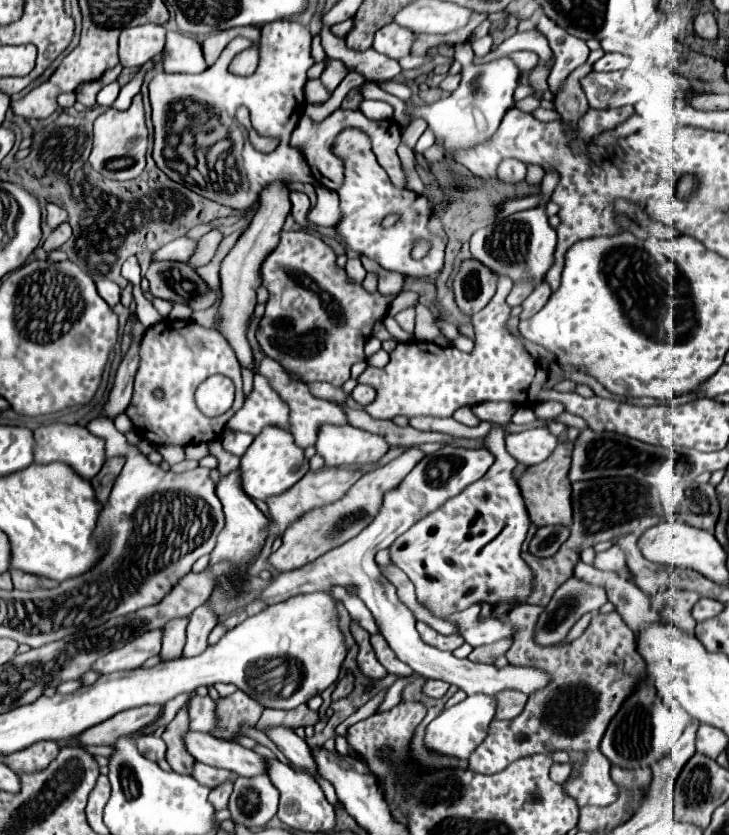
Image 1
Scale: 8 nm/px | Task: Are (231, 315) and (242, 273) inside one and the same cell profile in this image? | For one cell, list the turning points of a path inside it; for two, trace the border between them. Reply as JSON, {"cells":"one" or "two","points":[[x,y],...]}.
{"cells":"one","points":[[241,295]]}

